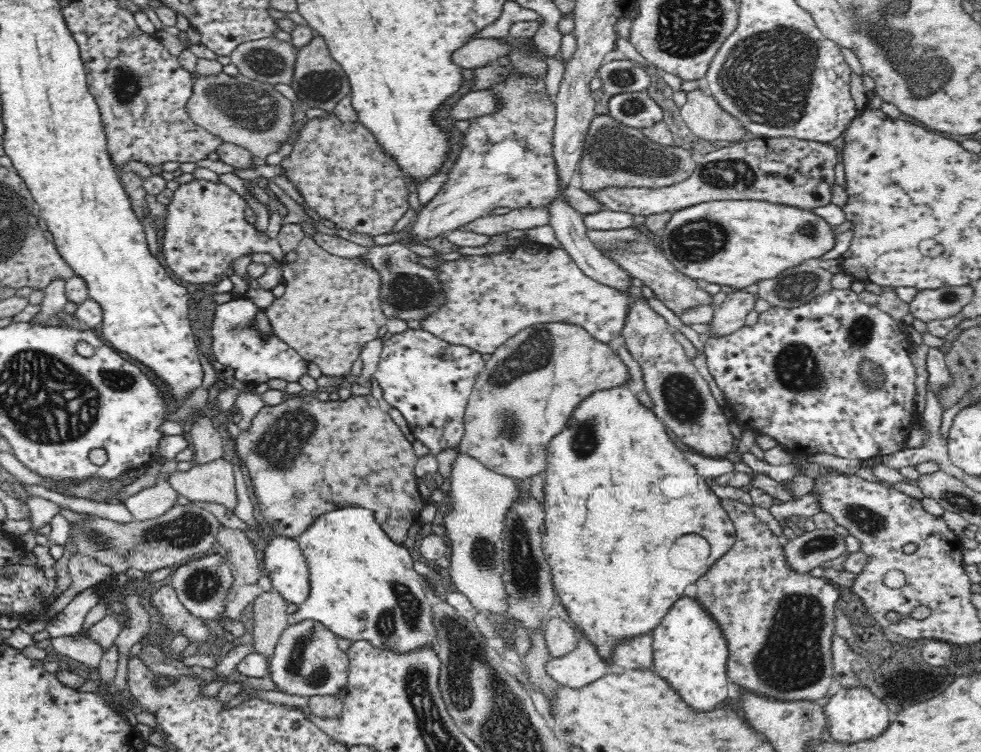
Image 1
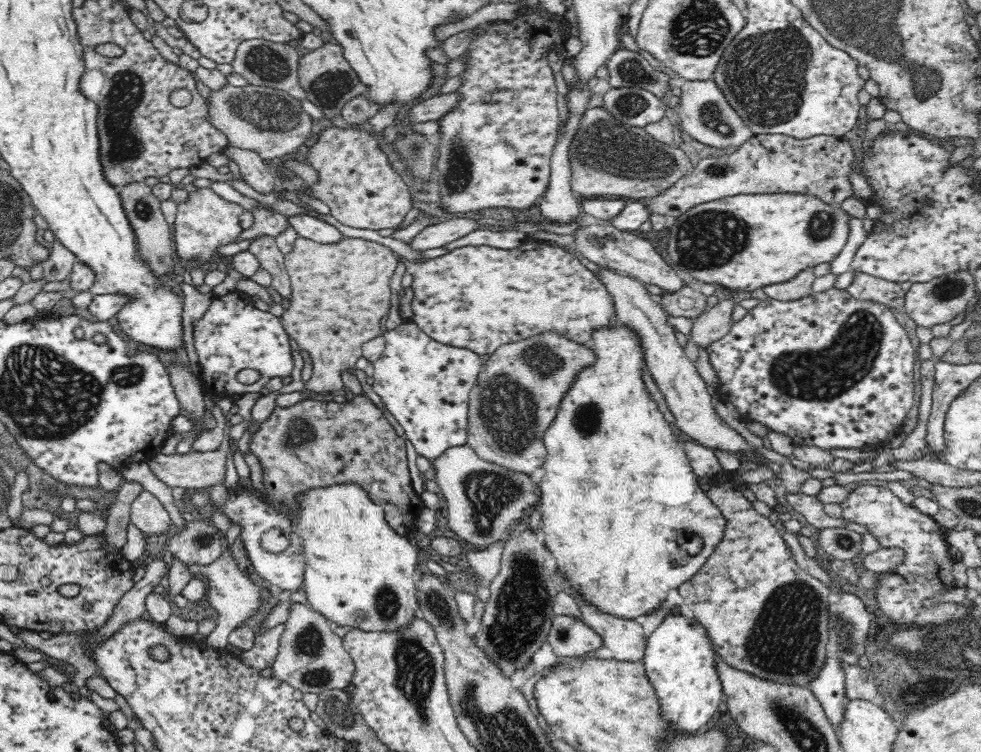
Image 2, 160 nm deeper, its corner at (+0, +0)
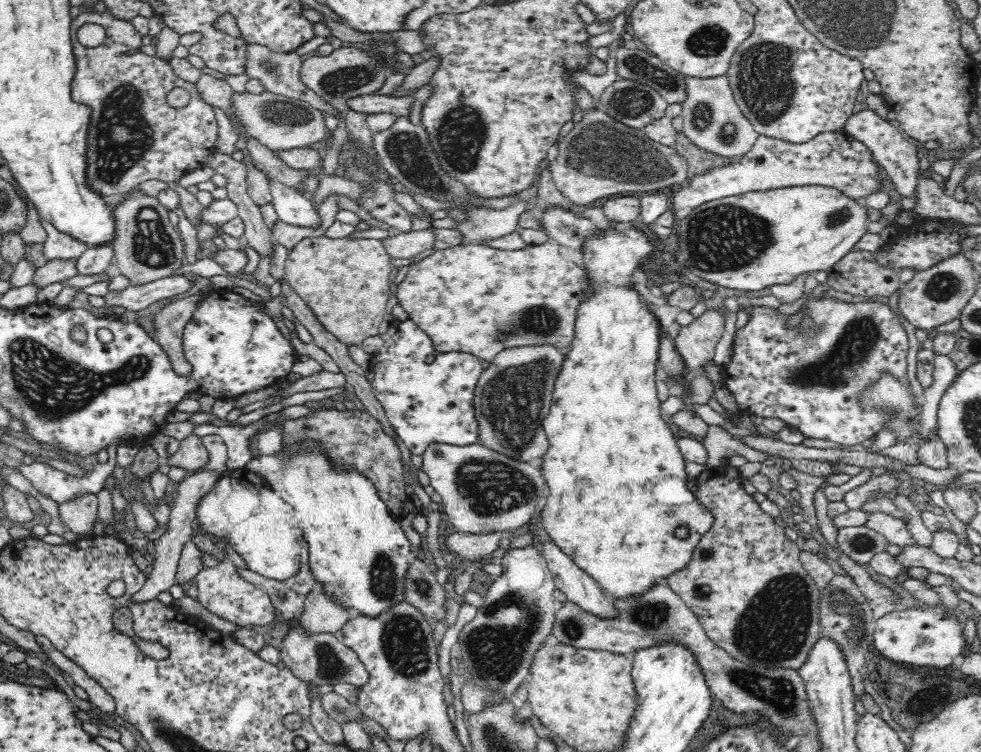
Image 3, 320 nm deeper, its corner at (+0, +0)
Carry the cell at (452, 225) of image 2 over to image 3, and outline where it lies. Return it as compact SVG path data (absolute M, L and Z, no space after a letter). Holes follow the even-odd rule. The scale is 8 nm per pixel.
M418 230L406 233L390 234L380 239L390 258L418 259L432 250L434 234L432 230Z

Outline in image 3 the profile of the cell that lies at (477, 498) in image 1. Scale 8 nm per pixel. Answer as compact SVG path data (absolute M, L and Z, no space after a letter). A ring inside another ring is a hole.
M432 442L421 456L421 470L429 476L430 485L434 487L436 494L440 495L450 522L460 532L476 534L476 532L514 531L533 521L536 508L549 492L542 471L532 467L528 462L514 460L479 442L464 446Z

